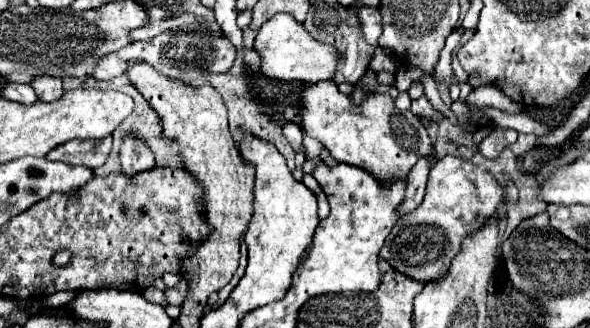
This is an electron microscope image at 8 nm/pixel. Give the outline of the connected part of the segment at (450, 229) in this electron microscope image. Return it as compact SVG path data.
M458 157L440 159L428 173L424 201L418 209L402 215L388 235L380 257L412 279L434 281L446 275L462 241L478 231L502 203L502 187L486 169Z

